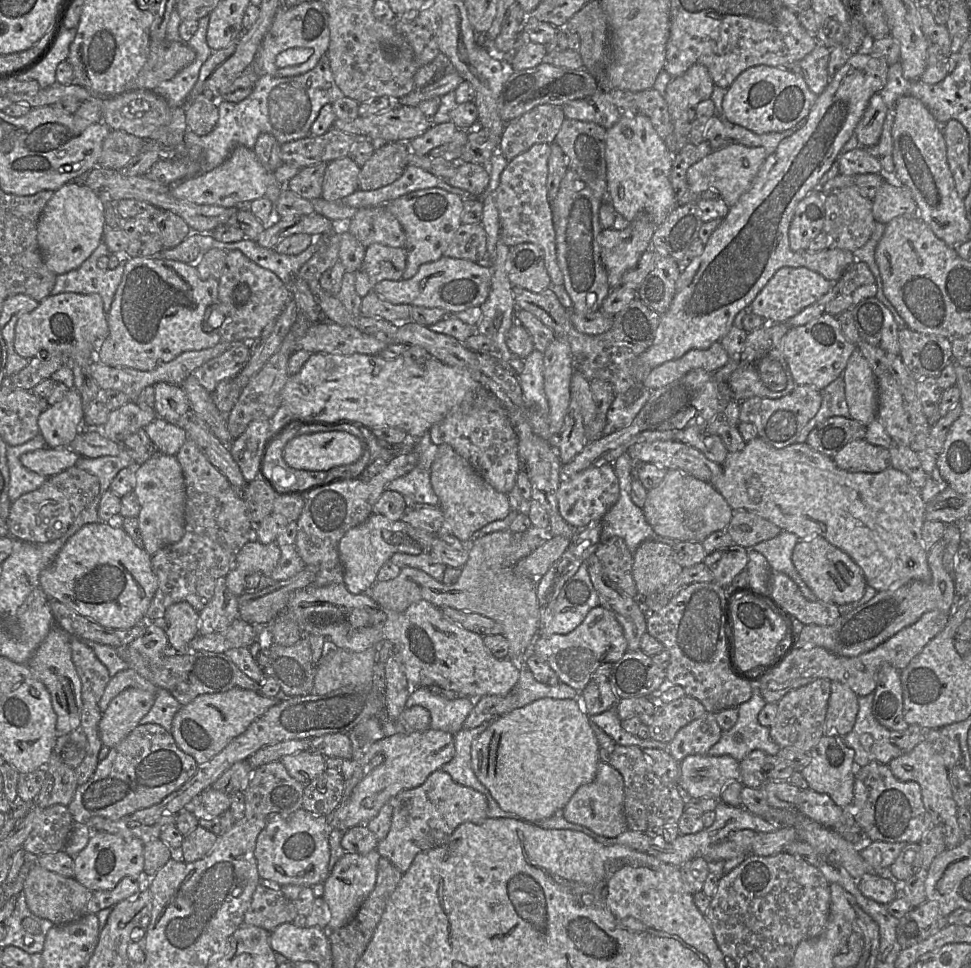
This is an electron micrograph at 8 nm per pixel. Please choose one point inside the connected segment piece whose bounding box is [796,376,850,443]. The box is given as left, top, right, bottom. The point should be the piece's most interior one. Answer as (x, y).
(834, 403)

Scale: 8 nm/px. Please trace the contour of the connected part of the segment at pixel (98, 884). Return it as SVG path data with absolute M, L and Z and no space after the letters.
M92 832L87 846L74 858L74 878L93 892L110 891L125 877L145 880L142 840L108 832Z

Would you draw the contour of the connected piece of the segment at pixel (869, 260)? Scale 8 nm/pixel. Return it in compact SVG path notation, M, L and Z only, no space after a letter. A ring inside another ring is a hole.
M875 221L874 231L870 236L869 240L861 248L858 248L855 251L853 251L853 254L856 260L865 262L868 265L870 271L872 272L875 278L877 285L877 292L875 297L891 312L896 324L900 329L902 327L906 327L905 322L898 315L896 309L886 299L883 293L882 280L874 257L876 246L883 235L884 230L885 230L885 224Z

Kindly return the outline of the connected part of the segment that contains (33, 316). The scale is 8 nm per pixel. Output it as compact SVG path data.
M61 293L49 295L38 303L31 312L19 317L15 326L14 348L18 355L26 359L35 357L61 356L72 369L74 388L82 398L84 413L87 407L98 400L101 389L90 373L93 361L99 361L100 344L108 336L107 314L103 300L98 294Z

